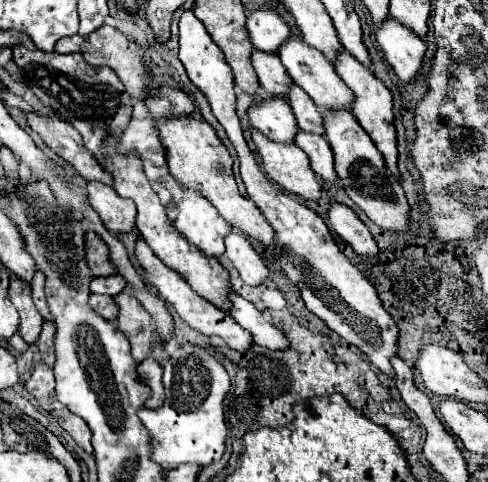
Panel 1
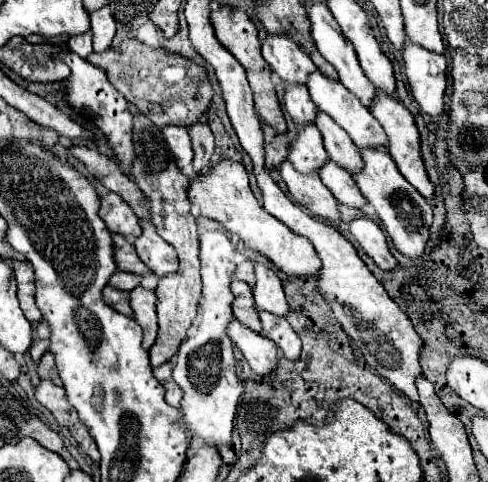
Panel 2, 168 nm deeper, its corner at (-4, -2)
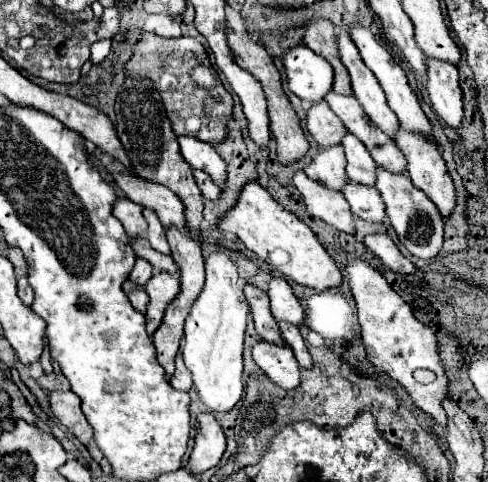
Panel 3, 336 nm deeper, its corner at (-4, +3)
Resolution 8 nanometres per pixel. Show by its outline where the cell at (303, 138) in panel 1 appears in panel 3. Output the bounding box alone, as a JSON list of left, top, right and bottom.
[342,182,386,222]

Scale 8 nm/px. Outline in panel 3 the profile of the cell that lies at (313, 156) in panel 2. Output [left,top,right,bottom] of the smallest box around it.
[304,146,346,190]

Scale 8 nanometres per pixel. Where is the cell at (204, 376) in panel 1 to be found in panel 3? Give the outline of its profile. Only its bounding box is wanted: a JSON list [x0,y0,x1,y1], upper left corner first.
[184,250,248,414]

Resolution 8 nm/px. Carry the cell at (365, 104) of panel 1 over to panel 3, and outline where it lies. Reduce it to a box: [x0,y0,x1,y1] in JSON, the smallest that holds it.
[394,128,456,218]

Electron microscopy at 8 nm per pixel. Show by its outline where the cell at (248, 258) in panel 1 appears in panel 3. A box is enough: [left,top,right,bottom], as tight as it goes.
[268,276,304,326]

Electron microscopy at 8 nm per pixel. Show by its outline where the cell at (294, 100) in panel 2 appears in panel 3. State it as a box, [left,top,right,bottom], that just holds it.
[306,102,346,148]

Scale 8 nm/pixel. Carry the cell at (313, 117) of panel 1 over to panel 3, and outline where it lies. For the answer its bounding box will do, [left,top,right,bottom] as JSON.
[342,132,376,186]

